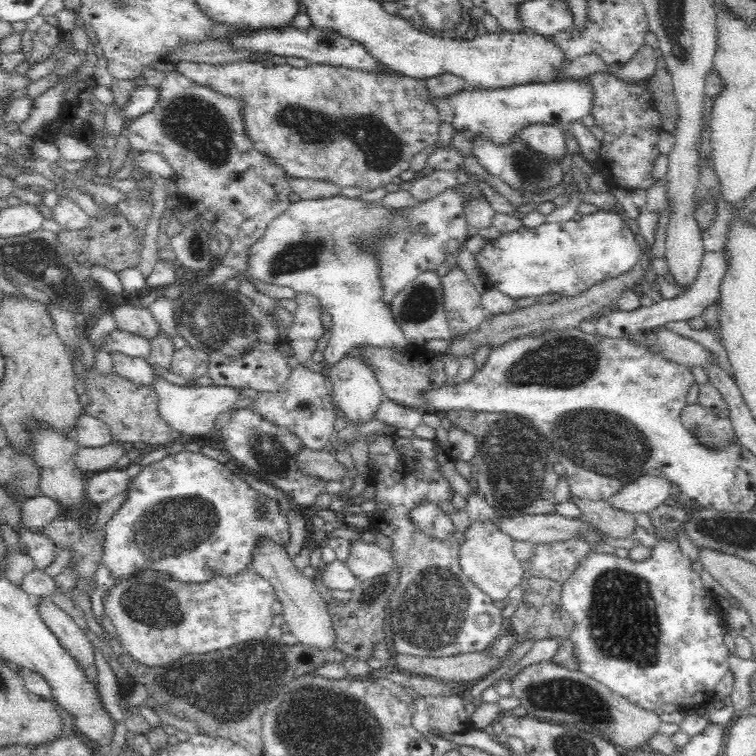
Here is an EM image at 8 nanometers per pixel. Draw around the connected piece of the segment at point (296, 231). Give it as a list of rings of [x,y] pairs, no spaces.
[[[339,194],[328,198],[304,198],[291,203],[280,216],[268,222],[264,232],[260,234],[260,238],[256,238],[254,244],[250,244],[250,248],[246,250],[244,276],[251,285],[256,286],[256,289],[259,289],[260,286],[272,284],[289,286],[295,292],[308,292],[317,296],[321,300],[323,310],[332,315],[331,337],[323,352],[326,366],[340,362],[348,352],[358,347],[384,349],[392,351],[396,355],[409,351],[406,341],[402,337],[402,331],[392,320],[390,307],[380,299],[382,289],[380,289],[374,259],[370,255],[358,251],[358,247],[354,247],[350,243],[352,234],[356,236],[360,232],[378,230],[380,226],[384,228],[388,224],[386,216],[388,216],[388,211],[378,202],[376,204],[365,204],[361,200],[343,197]]]

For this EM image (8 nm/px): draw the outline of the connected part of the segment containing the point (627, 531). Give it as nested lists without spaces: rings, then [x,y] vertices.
[[[571,495],[568,501],[576,505],[582,513],[582,518],[590,525],[594,525],[596,529],[615,539],[632,535],[637,526],[632,513],[614,507],[609,501],[588,499],[578,495]]]

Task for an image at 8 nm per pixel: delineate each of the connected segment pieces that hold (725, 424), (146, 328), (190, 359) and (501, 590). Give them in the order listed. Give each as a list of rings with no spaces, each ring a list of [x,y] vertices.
[[[698,403],[686,405],[681,411],[680,420],[686,429],[693,432],[699,440],[708,446],[726,442],[728,436],[733,432],[729,418],[718,418]]]
[[[132,304],[120,305],[114,310],[117,328],[152,342],[161,334],[159,324],[149,309],[138,308]]]
[[[185,346],[175,349],[170,364],[171,371],[183,376],[187,382],[192,382],[209,372],[210,354],[205,350]]]
[[[476,492],[470,496],[466,511],[470,525],[465,531],[464,546],[460,550],[461,567],[468,578],[493,601],[504,600],[514,586],[523,583],[521,561],[513,554],[515,541],[500,529],[502,519]]]

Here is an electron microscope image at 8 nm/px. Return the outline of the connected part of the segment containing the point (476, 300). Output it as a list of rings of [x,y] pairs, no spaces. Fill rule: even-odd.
[[[460,268],[441,277],[442,304],[451,332],[474,332],[487,315],[480,304],[480,293]]]

